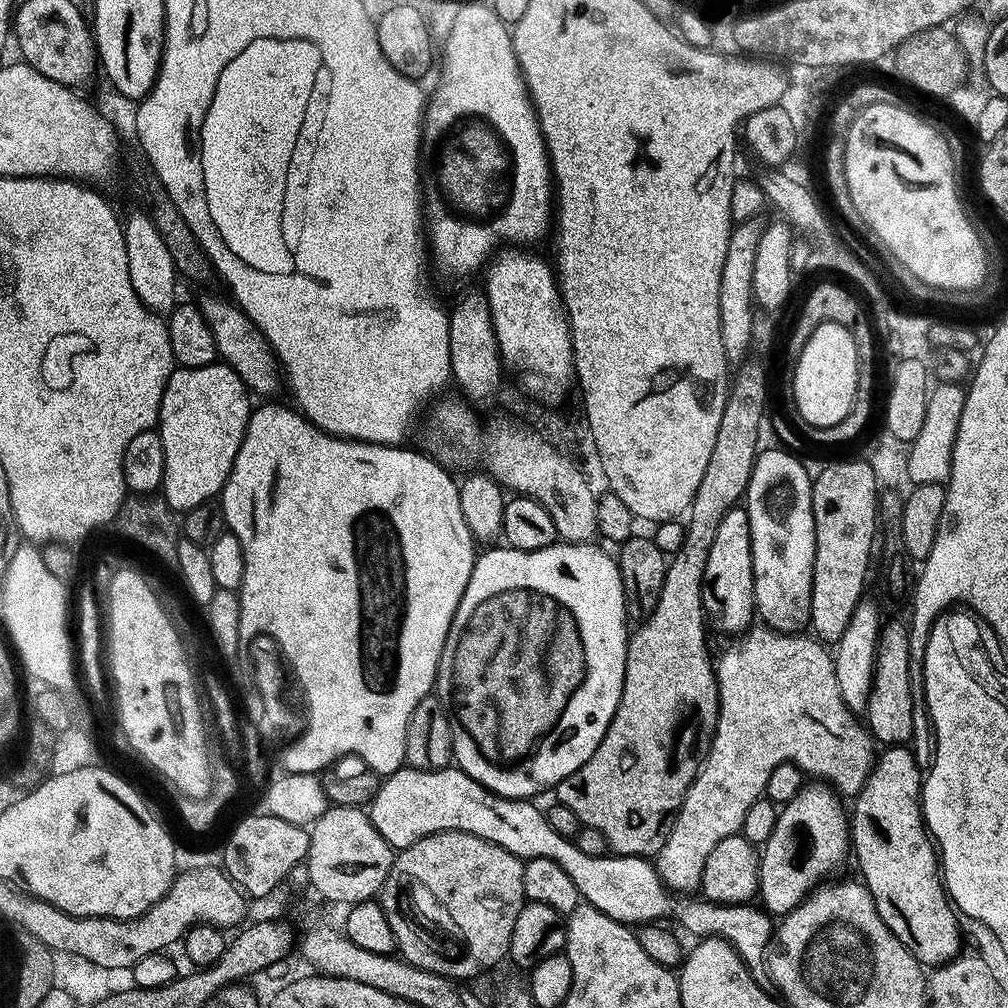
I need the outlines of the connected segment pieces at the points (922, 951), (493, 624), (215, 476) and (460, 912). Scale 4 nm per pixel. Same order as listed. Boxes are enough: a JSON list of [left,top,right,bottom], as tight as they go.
[[850,746,955,964],[434,542,630,800],[158,362,254,514],[388,830,526,982]]

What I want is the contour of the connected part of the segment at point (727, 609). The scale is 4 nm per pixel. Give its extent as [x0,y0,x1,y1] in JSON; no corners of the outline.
[702,506,755,633]

